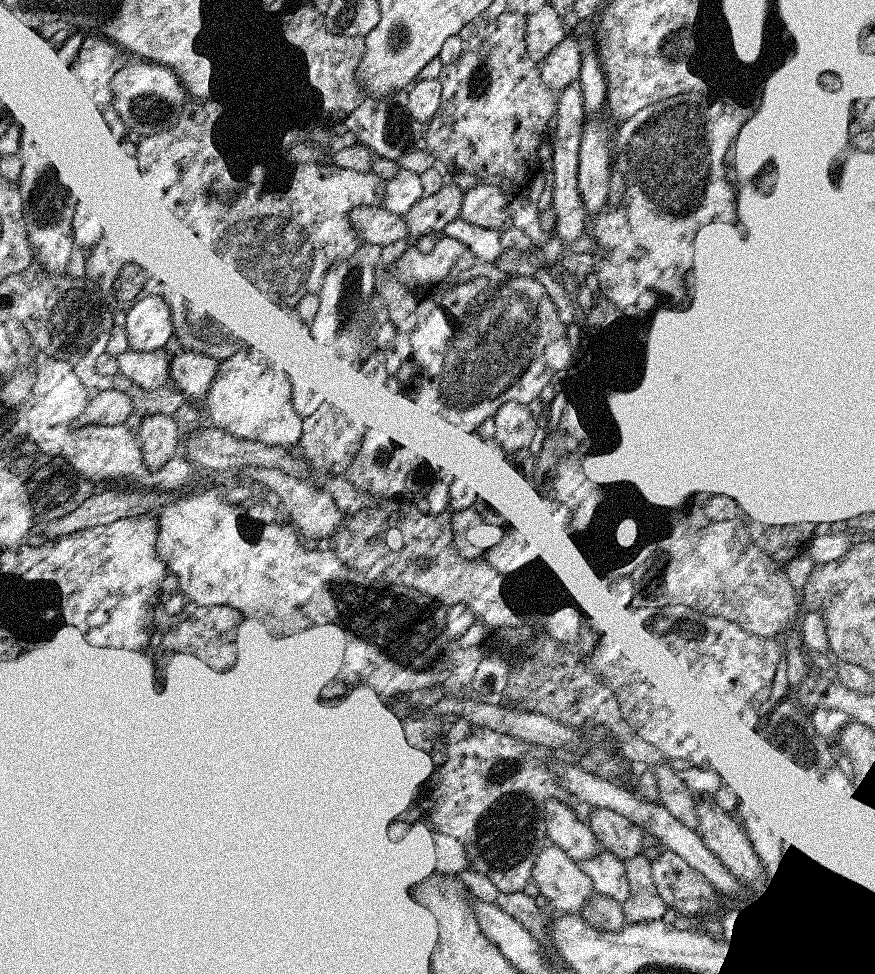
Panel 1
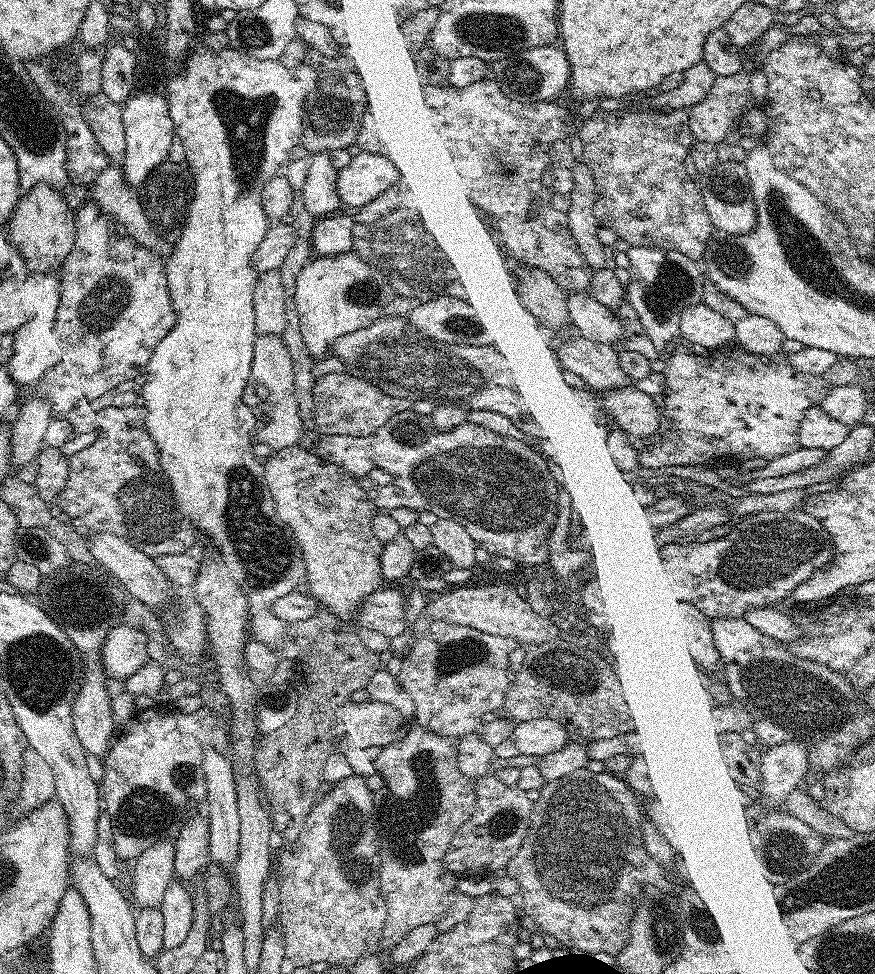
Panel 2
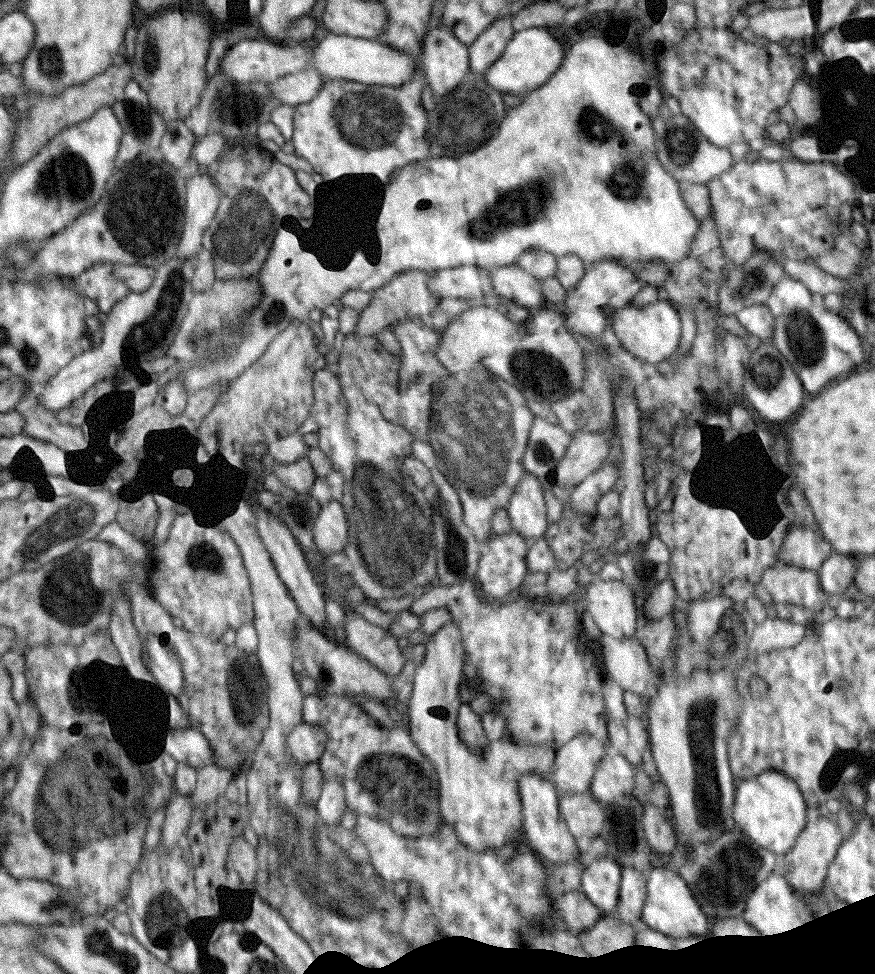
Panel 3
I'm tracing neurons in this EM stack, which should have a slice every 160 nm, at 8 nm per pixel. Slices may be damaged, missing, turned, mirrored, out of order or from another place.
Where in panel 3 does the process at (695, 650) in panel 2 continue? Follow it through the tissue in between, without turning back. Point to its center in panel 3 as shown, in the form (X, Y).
(305, 745)

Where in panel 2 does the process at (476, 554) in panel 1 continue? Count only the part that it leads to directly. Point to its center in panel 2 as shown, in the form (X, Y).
(396, 562)

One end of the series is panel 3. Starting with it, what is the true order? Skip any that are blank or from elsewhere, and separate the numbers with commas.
3, 2, 1

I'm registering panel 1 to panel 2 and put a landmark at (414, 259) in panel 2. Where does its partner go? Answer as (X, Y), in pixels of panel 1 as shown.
(277, 260)

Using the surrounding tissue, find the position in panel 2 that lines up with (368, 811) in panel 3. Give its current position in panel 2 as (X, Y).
(770, 579)

